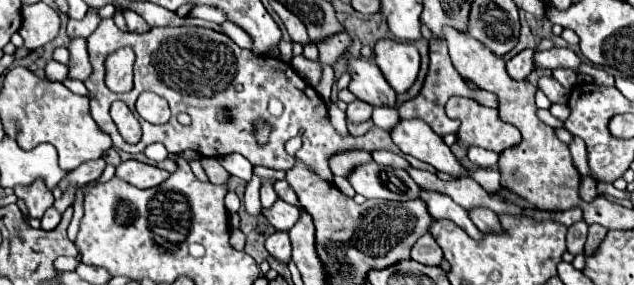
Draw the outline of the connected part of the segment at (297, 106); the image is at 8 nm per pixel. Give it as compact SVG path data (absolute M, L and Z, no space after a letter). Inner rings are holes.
M112 18L102 20L98 28L86 38L88 42L88 56L92 62L92 74L88 80L84 80L86 88L90 90L90 112L96 124L112 136L112 146L116 150L124 150L130 154L142 152L148 144L162 142L168 152L178 154L184 150L194 150L200 156L226 156L232 152L242 154L248 158L254 166L268 166L278 170L292 168L298 160L306 162L316 174L320 174L326 180L332 180L332 172L328 168L328 160L334 152L344 150L390 150L396 154L402 154L396 144L392 146L392 138L386 130L372 126L364 136L340 136L334 126L330 124L326 102L312 90L290 64L284 64L280 58L274 56L256 56L252 50L244 50L236 46L228 36L218 34L214 30L206 28L190 28L188 32L182 32L180 28L150 28L144 34L136 32L122 32L114 24ZM132 46L136 52L136 64L134 64L134 88L126 94L110 92L104 84L104 60L110 52ZM198 46L206 50L206 60L198 60L192 56L190 48ZM142 92L156 92L158 96L166 98L172 108L172 118L164 126L146 124L140 116L142 124L142 140L138 144L126 144L124 138L118 134L112 118L110 118L110 104L114 100L122 100L132 112L134 102ZM278 98L284 106L284 112L280 116L272 116L268 112L268 100ZM180 112L186 112L192 118L190 126L182 126L176 116ZM220 112L228 112L228 120L220 120ZM262 118L274 126L270 134L270 142L266 146L258 146L254 140L254 122ZM300 136L302 146L296 150L296 154L286 152L286 142Z

